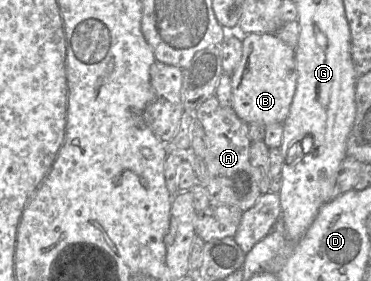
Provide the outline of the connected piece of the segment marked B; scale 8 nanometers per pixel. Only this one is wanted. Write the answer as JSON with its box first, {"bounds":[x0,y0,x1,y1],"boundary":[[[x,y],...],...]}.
{"bounds":[230,33,297,126],"boundary":[[[274,33],[247,34],[242,41],[242,58],[230,75],[233,110],[247,124],[259,123],[265,126],[273,123],[283,124],[286,120],[297,87],[297,68],[295,49],[282,42]]]}

